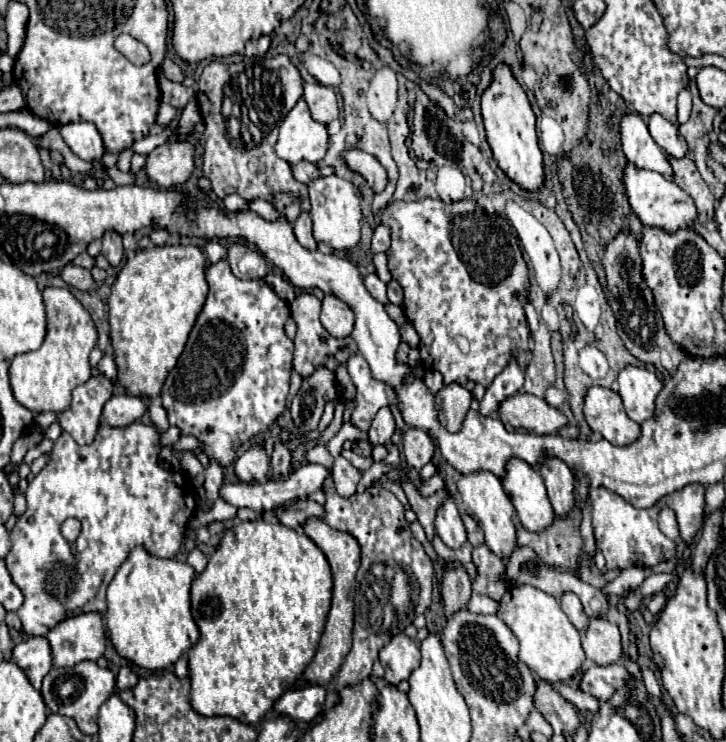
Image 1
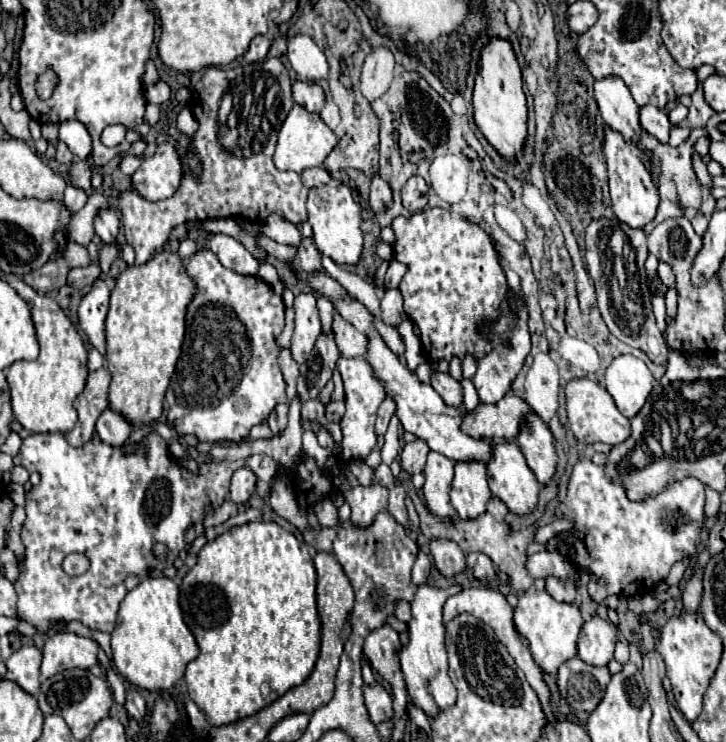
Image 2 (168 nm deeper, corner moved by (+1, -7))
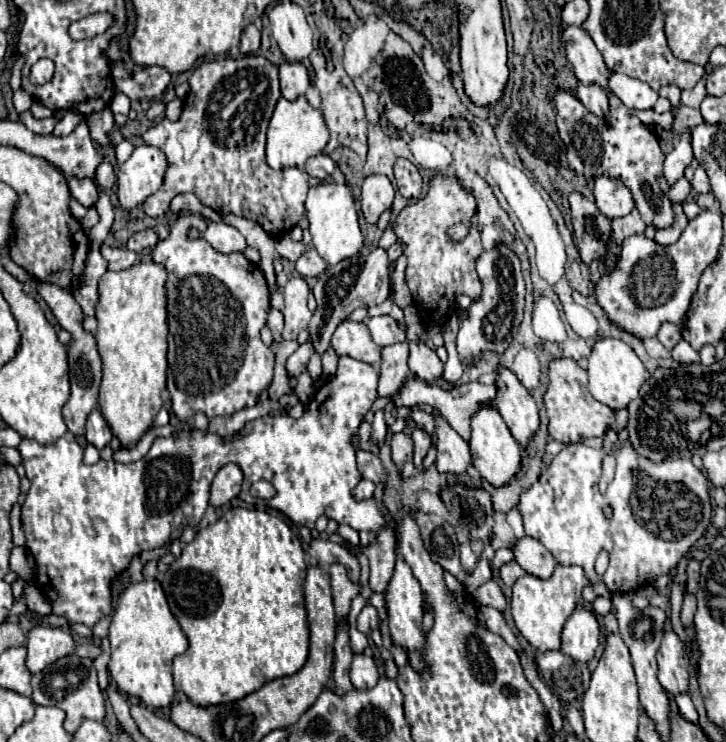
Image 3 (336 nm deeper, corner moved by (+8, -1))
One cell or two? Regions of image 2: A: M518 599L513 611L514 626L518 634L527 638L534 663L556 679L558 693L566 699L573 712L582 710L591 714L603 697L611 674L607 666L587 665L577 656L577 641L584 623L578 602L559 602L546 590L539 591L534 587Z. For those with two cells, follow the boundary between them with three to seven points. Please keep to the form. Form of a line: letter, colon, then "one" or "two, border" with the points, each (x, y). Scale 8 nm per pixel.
A: two, border (576, 656), (565, 660), (558, 667), (555, 672), (555, 678)

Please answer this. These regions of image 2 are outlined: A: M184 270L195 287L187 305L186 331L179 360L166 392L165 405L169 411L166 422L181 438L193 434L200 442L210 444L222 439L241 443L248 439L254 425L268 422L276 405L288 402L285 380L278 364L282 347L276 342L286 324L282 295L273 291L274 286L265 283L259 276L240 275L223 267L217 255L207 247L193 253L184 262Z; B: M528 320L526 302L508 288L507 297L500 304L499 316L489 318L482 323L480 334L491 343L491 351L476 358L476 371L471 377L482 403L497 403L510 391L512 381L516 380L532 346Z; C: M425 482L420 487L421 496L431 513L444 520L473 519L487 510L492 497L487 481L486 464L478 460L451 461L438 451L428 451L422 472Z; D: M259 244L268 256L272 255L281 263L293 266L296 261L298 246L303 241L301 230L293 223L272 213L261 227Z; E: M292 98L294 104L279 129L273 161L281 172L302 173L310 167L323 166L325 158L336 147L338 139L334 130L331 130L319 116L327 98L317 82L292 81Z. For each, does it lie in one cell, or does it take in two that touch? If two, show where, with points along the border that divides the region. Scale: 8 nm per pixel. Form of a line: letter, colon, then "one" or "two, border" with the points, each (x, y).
A: one
B: one
C: two, border (454, 462), (453, 474), (448, 488), (448, 497), (458, 517)
D: two, border (262, 234), (277, 242), (292, 244), (297, 247)
E: two, border (294, 104), (299, 104), (306, 110), (318, 114)

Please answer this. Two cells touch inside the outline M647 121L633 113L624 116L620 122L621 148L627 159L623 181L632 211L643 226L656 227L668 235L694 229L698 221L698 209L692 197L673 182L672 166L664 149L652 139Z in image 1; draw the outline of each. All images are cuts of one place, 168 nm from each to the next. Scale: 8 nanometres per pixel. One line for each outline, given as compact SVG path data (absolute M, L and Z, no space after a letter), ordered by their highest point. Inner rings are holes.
M633 113L624 116L620 122L621 148L626 155L627 163L673 179L674 172L666 152L652 139L647 121Z
M627 163L624 168L623 181L632 211L640 218L643 226L656 227L668 235L694 229L694 225L698 221L698 209L696 209L692 197L678 187L673 179L665 178L658 172L636 168L634 164Z

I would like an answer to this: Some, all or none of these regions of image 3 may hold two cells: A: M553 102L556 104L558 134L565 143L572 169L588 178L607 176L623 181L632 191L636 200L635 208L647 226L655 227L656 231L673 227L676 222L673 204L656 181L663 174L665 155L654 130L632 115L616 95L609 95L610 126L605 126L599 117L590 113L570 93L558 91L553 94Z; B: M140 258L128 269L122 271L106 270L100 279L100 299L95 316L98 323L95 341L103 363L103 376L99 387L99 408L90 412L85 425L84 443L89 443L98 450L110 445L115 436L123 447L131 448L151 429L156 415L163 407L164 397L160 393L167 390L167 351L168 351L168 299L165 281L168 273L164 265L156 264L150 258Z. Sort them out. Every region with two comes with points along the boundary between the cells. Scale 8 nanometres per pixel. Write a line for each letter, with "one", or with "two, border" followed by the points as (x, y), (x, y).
A: one
B: two, border (99, 408), (109, 429), (115, 435)

